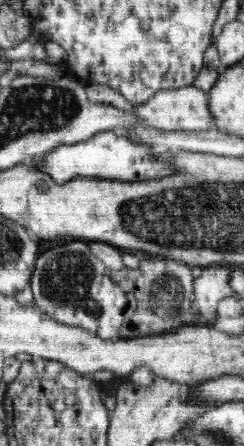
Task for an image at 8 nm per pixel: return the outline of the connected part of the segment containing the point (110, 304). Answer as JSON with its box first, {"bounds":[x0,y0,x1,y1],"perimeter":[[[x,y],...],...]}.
{"bounds":[30,240,137,339],"perimeter":[[[73,240],[61,247],[49,247],[34,267],[30,282],[34,302],[57,323],[90,331],[101,339],[119,339],[123,323],[137,310],[137,298],[121,290],[112,281],[111,272],[85,242]]]}

